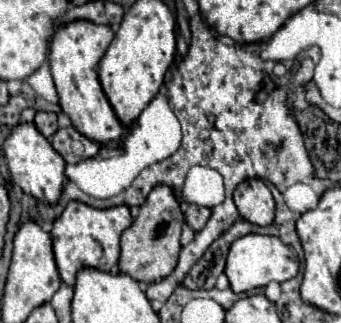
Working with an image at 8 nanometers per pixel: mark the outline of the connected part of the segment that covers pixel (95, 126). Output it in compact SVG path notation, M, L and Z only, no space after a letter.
M74 20L74 22L58 24L48 42L50 72L60 96L62 110L70 116L74 128L80 134L100 144L120 140L126 134L126 128L118 122L112 106L108 104L106 94L102 92L98 74L96 74L98 60L106 52L112 38L114 38L114 32L110 26L94 24L90 20Z

